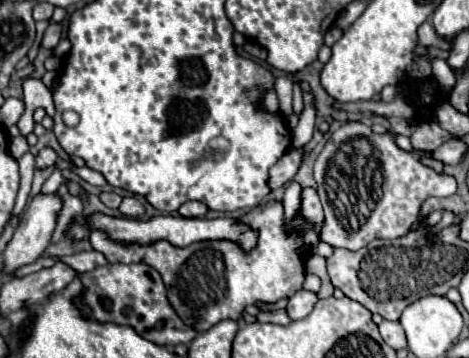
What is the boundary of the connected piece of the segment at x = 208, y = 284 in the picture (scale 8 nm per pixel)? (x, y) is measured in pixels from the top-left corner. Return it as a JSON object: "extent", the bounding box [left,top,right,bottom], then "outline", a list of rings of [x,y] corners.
{"extent":[89,201,305,331],"outline":[[[267,201],[263,205],[253,207],[253,211],[245,213],[239,217],[241,223],[249,225],[253,231],[257,231],[257,245],[251,251],[243,251],[239,243],[217,239],[217,241],[199,241],[191,243],[187,247],[175,247],[169,241],[155,241],[149,245],[139,245],[139,243],[119,243],[113,241],[105,231],[93,229],[89,233],[89,243],[93,245],[95,251],[101,251],[109,263],[147,263],[153,269],[157,269],[165,281],[169,301],[173,309],[197,331],[207,331],[221,319],[239,319],[243,309],[247,305],[253,305],[257,301],[279,301],[279,299],[289,299],[293,293],[297,293],[303,287],[305,281],[305,261],[297,253],[303,247],[303,235],[301,231],[285,231],[285,213],[283,213],[283,203],[281,201]]]}

